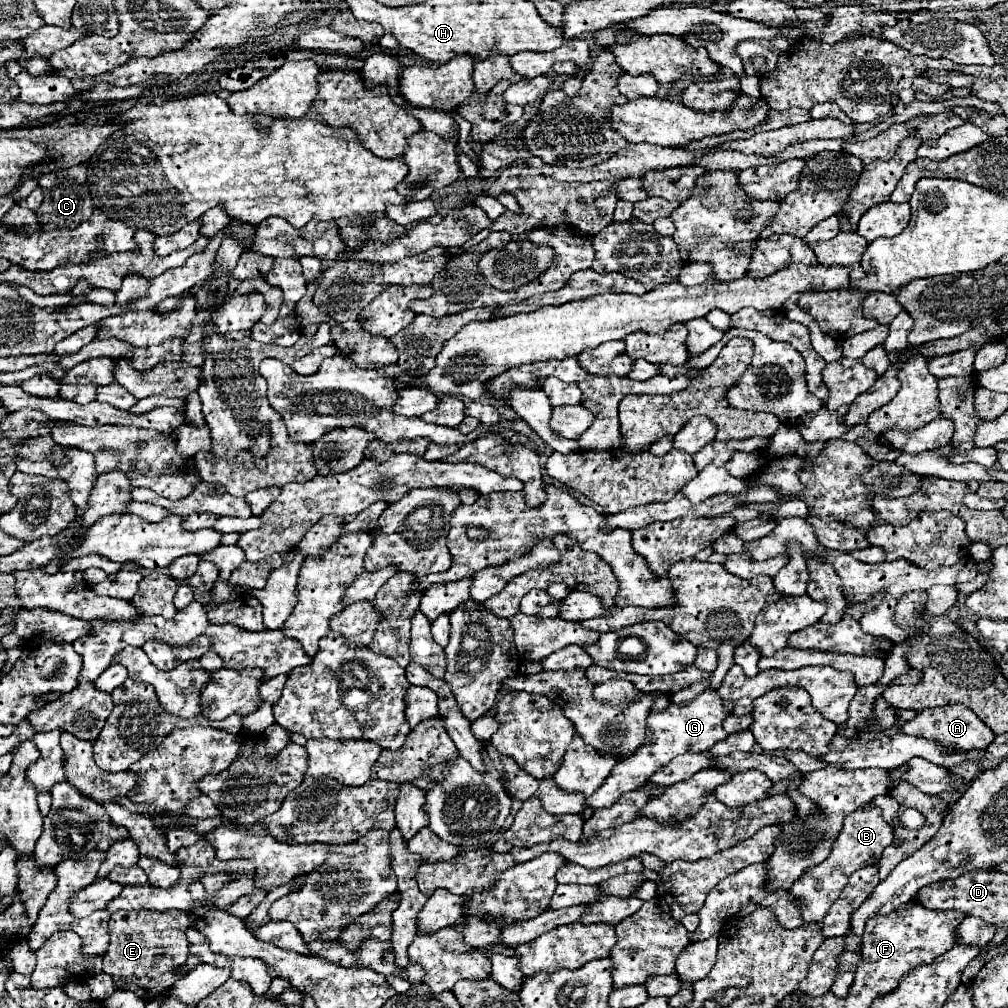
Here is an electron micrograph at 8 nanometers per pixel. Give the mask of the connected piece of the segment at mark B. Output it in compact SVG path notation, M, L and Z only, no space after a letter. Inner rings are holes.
M868 803L866 807L850 813L844 819L844 827L842 827L842 831L834 843L834 851L830 853L826 863L820 863L818 867L814 867L814 871L808 871L802 879L798 879L798 883L794 883L794 887L790 887L790 895L794 895L800 901L802 919L806 923L822 921L822 917L826 915L830 905L838 899L842 887L848 883L848 877L862 867L878 863L882 851L892 843L892 839L894 839L894 831L882 819L880 807Z

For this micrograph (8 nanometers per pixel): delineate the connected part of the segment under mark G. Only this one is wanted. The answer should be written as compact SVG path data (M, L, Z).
M706 689L698 697L686 703L670 703L664 711L650 713L648 717L648 741L642 745L630 759L618 761L614 769L610 771L608 779L604 785L590 797L586 797L586 807L592 809L602 809L602 807L612 807L624 793L640 789L650 775L666 765L670 759L684 755L684 753L706 753L714 743L722 741L728 737L726 729L722 727L722 719L726 719L734 709L734 703L728 703L720 699L720 695L714 689Z

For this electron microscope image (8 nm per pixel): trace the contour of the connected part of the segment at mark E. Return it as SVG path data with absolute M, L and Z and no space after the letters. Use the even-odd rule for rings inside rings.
M118 911L112 913L108 929L110 929L110 949L102 959L102 971L108 973L116 985L116 989L132 991L140 999L150 1001L164 995L178 979L184 975L176 975L176 967L184 967L188 959L188 939L186 931L190 917L184 911Z

